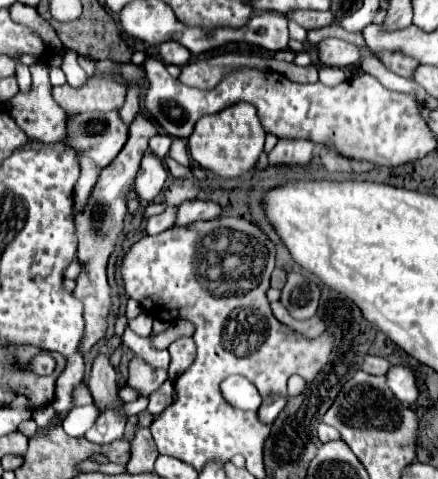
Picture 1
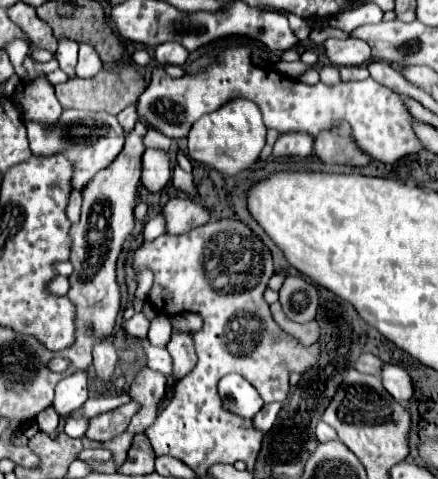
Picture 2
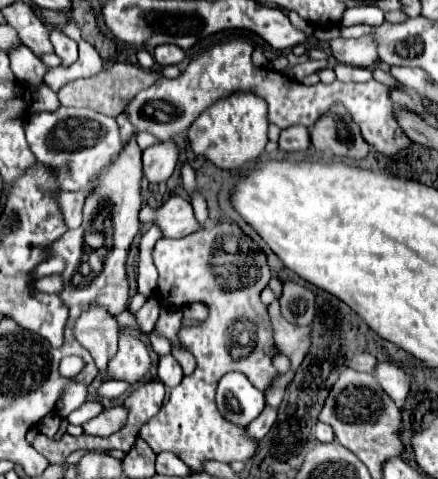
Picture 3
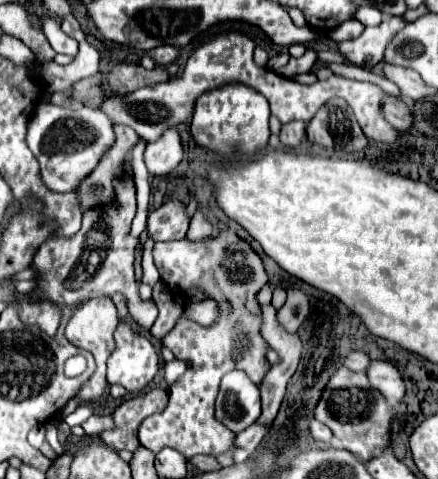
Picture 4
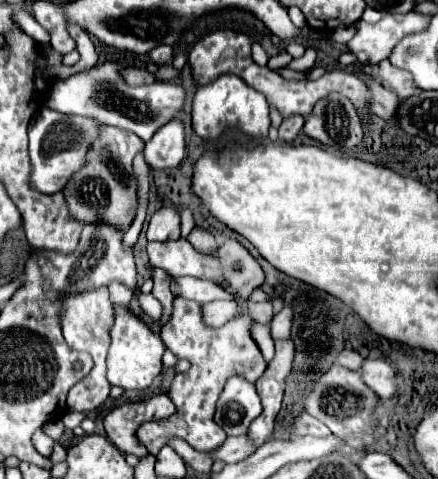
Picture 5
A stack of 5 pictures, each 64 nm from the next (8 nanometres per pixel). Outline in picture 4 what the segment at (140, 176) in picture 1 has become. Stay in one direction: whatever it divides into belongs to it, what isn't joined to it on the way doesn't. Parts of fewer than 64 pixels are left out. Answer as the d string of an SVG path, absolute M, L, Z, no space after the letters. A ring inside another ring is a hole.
M176 128L164 132L156 142L150 142L144 152L146 168L152 176L168 176L182 160L182 144Z

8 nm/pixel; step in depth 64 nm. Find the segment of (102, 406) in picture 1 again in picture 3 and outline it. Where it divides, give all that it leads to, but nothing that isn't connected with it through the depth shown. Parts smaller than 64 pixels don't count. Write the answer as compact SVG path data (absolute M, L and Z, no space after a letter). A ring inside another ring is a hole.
M92 308L84 312L76 322L76 340L92 354L100 374L106 372L108 360L118 348L118 322L104 312L104 308Z

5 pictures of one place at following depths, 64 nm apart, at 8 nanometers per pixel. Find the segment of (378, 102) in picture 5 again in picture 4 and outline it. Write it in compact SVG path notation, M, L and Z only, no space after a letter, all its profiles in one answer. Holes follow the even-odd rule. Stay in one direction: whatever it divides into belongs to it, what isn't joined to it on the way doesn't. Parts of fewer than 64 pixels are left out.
M386 96L384 104L382 104L382 114L396 130L402 130L402 132L412 130L412 114L410 114L408 106L400 98Z

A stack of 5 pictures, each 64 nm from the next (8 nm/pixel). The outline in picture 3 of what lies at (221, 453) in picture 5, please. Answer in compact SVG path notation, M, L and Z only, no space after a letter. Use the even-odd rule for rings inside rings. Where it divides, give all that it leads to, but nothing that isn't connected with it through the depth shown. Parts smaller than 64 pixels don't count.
M266 406L264 412L260 412L260 416L256 420L252 420L252 424L248 424L248 428L246 428L248 436L254 440L262 440L268 434L268 430L272 428L274 420L276 420L276 410Z

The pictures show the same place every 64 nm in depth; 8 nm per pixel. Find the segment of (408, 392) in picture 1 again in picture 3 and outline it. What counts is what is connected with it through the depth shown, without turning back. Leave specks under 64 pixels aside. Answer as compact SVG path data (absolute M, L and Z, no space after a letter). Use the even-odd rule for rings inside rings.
M382 362L376 366L376 380L378 384L384 388L384 392L398 404L402 406L408 392L410 392L410 382L406 380L406 374L402 368L394 366L394 364L388 364L388 362Z

